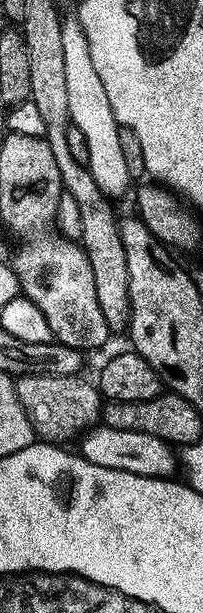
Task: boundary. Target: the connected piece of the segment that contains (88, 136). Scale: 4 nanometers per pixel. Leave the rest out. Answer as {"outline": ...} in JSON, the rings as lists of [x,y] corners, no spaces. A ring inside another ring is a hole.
{"outline":[[[62,19],[63,30],[63,67],[67,77],[67,110],[69,123],[79,126],[79,130],[87,141],[87,165],[91,178],[110,198],[121,196],[129,188],[129,160],[125,157],[125,144],[121,141],[123,129],[117,123],[111,110],[111,102],[107,99],[107,90],[99,73],[91,62],[91,46],[87,46],[87,34],[83,34],[80,19]]]}

